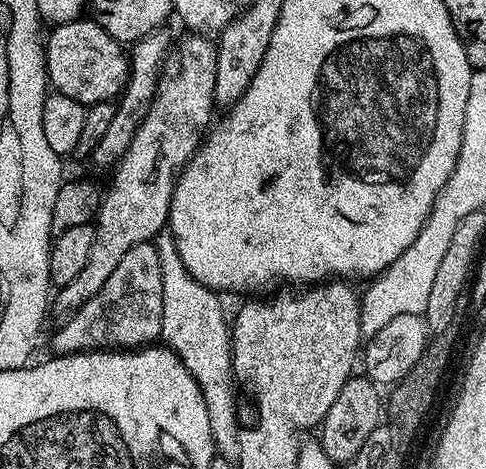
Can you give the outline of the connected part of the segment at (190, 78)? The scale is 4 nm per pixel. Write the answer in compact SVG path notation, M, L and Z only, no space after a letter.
M197 32L191 33L186 37L190 38L184 39L179 46L178 43L176 46L176 58L178 54L178 71L175 72L174 78L166 76L163 77L161 82L159 82L156 96L152 100L152 104L148 108L148 112L144 116L144 120L140 124L140 128L136 128L136 136L132 136L132 144L128 144L128 152L124 152L124 156L119 160L118 165L113 167L112 174L114 174L114 179L111 180L110 187L105 187L102 195L102 203L98 206L96 221L93 223L94 239L92 240L92 252L88 252L88 264L84 264L83 270L81 270L75 278L68 280L68 284L61 286L57 293L53 295L53 313L56 312L58 314L62 314L61 316L69 316L73 314L75 310L79 310L79 308L89 300L89 298L94 296L96 292L100 292L100 288L104 288L104 284L108 280L108 276L112 276L113 270L116 269L116 264L120 264L120 260L124 257L124 252L128 252L128 248L136 248L136 244L157 239L158 235L167 229L170 221L170 201L172 200L174 184L178 181L178 176L182 173L182 169L186 167L187 162L194 157L196 151L203 145L204 139L207 137L208 131L211 129L212 121L210 122L210 117L213 116L216 106L214 101L214 89L216 88L216 56L218 55L217 45L215 45L209 37L203 36Z

